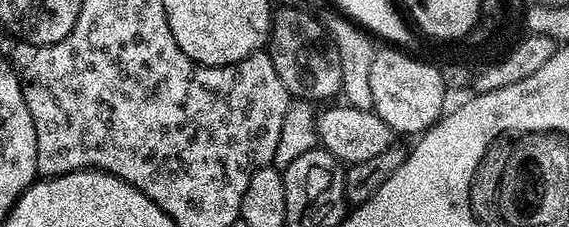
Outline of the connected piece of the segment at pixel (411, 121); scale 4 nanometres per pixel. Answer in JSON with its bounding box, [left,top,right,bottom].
[370,47,446,138]

